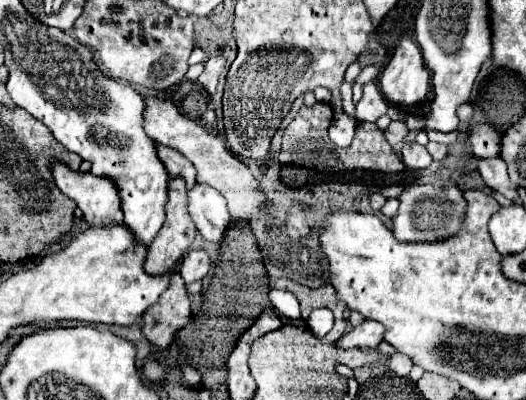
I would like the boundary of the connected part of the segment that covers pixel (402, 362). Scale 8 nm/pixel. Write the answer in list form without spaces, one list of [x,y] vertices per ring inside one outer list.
[[[393,354],[393,356],[387,358],[385,366],[387,366],[387,374],[393,374],[393,376],[407,376],[409,370],[413,368],[413,362],[411,362],[409,356],[405,356],[405,354]]]

